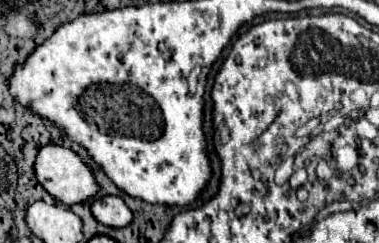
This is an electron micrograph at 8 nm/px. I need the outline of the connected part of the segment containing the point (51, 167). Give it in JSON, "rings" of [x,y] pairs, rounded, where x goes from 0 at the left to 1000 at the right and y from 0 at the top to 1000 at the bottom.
{"rings":[[[116,597],[116,605],[106,605],[106,621],[95,638],[95,663],[90,663],[90,712],[95,712],[95,745],[142,819],[164,827],[179,852],[195,844],[195,835],[232,827],[259,786],[259,761],[248,745],[248,720],[237,704],[237,687],[227,687],[190,613],[174,613],[174,605],[158,605],[158,597]]]}

